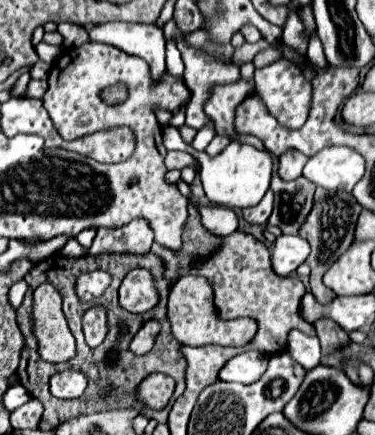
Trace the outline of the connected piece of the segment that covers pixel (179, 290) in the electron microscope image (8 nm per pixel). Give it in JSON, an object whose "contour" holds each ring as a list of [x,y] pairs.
{"contour":[[[192,274],[180,278],[180,282],[170,290],[168,322],[172,328],[172,336],[178,338],[180,344],[188,344],[188,346],[204,346],[204,344],[244,346],[252,342],[252,338],[256,336],[256,320],[250,320],[250,318],[222,320],[216,314],[216,308],[212,302],[212,288],[208,280]]]}

